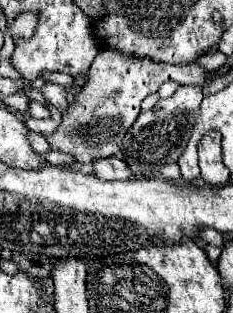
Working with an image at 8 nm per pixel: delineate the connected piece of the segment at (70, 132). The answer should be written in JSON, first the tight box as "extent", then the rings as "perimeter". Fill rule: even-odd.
{"extent":[46,50,206,164],"perimeter":[[[100,50],[88,70],[88,84],[76,94],[74,102],[68,104],[60,126],[50,136],[46,136],[48,144],[52,150],[74,156],[78,164],[90,164],[94,160],[114,156],[122,148],[122,138],[140,114],[140,102],[148,94],[158,92],[166,80],[174,80],[180,86],[204,86],[206,72],[194,62],[184,66],[156,64],[152,60],[136,60],[130,56],[120,56],[120,52]]]}

